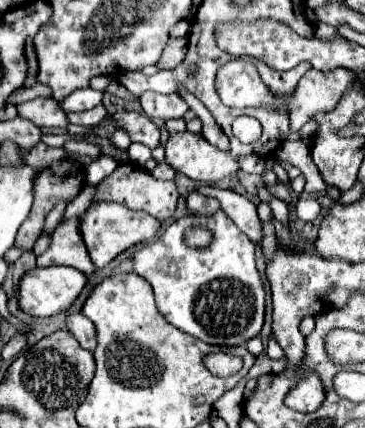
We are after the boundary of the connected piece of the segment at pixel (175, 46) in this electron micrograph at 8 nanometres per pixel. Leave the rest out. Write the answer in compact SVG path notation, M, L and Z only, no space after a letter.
M187 37L171 39L155 65L157 69L175 69L183 61L185 53L187 53Z

